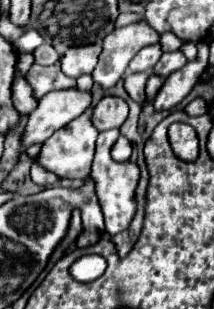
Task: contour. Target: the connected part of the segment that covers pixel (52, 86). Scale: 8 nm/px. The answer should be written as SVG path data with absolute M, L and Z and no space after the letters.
M32 65L30 71L26 73L26 81L34 91L34 97L40 99L50 91L60 91L60 89L74 89L76 87L76 79L64 77L62 69L58 65Z

